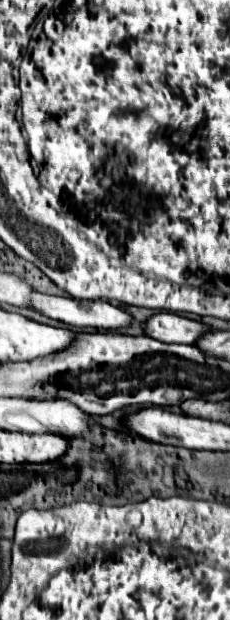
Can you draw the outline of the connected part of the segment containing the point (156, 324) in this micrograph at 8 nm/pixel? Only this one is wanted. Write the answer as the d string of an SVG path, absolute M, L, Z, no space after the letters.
M155 313L145 321L143 333L161 343L195 343L203 333L211 331L207 325L191 321L175 313Z

